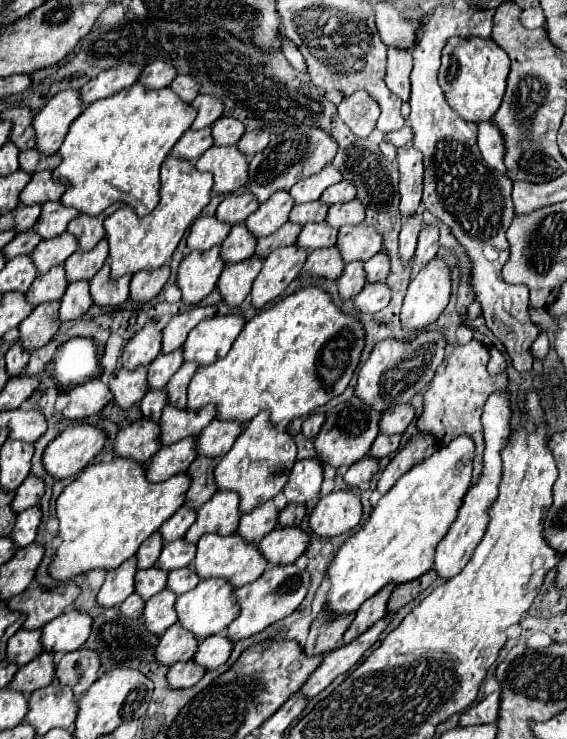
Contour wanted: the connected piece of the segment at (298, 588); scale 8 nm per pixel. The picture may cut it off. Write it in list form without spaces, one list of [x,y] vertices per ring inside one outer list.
[[[287,565],[287,567],[269,567],[257,581],[235,589],[235,599],[239,605],[239,617],[231,621],[231,625],[227,627],[227,639],[231,643],[237,643],[241,639],[247,639],[259,631],[263,631],[265,627],[289,617],[305,599],[309,589],[309,573],[297,569],[295,565]]]

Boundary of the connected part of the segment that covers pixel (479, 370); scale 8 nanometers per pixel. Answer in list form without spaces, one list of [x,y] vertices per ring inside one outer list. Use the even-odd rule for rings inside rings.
[[[471,339],[467,345],[457,345],[445,359],[443,375],[435,375],[431,379],[429,391],[425,391],[423,413],[417,419],[417,429],[435,433],[437,445],[447,445],[451,439],[459,437],[461,433],[473,435],[473,441],[477,445],[473,483],[481,471],[481,453],[483,453],[481,413],[483,413],[483,405],[491,393],[507,387],[507,373],[503,373],[503,379],[489,375],[487,361],[489,361],[489,349],[485,349],[483,343],[479,343],[477,339]]]

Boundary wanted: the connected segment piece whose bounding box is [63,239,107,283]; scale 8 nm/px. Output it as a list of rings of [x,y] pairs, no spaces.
[[[99,241],[95,249],[87,251],[87,253],[81,253],[81,251],[75,251],[65,263],[65,275],[67,275],[67,281],[73,283],[73,281],[89,281],[101,267],[103,263],[107,261],[107,241]]]

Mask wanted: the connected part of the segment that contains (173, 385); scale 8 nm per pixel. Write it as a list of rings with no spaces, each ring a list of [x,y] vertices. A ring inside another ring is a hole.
[[[189,363],[181,365],[181,369],[169,379],[169,383],[165,387],[167,403],[175,405],[177,409],[185,409],[185,405],[187,405],[187,385],[189,385],[195,371],[197,371],[195,365],[189,365]]]

